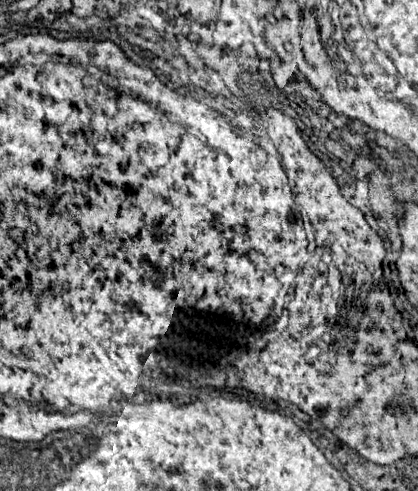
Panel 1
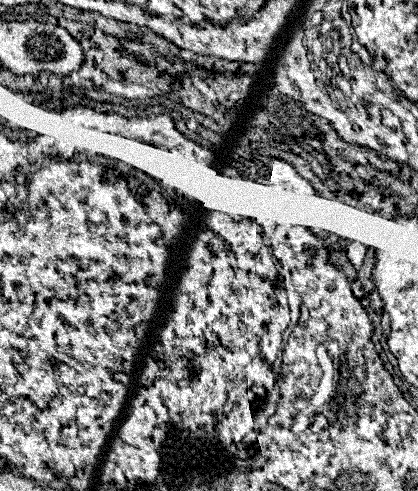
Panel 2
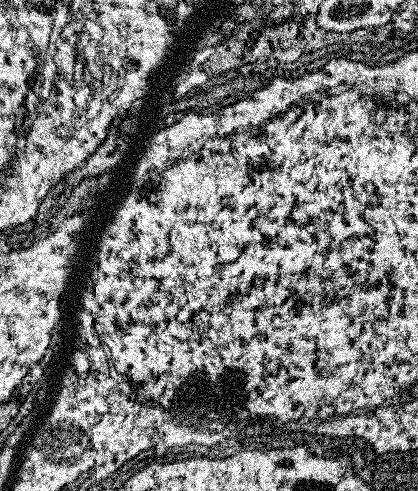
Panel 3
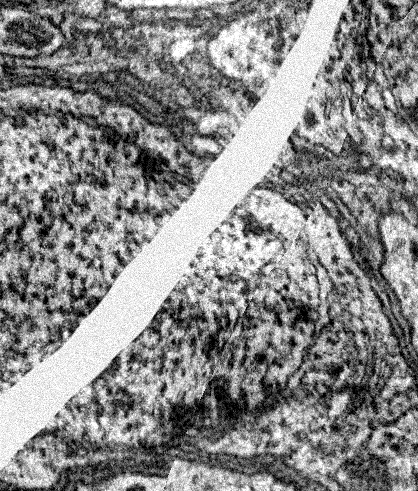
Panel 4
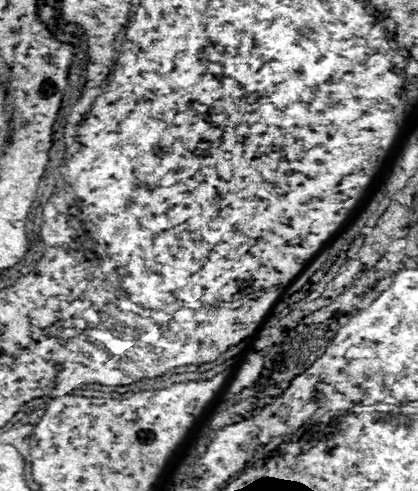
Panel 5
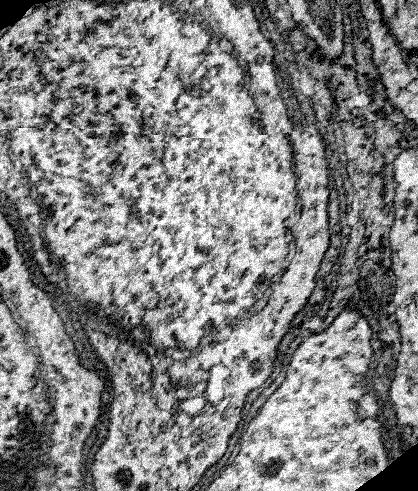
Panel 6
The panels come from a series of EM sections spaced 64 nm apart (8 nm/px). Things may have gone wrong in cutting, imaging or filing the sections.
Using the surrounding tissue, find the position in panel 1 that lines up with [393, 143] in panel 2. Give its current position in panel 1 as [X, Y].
[373, 106]

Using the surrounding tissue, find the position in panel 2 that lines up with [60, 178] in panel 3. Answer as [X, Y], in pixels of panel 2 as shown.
[412, 159]

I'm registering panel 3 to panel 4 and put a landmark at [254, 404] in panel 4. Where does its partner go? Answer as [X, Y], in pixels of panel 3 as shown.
[161, 397]

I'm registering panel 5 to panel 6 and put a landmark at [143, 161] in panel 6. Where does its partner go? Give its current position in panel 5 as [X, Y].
[215, 120]

